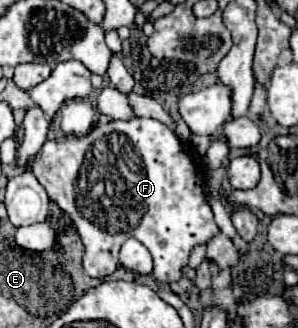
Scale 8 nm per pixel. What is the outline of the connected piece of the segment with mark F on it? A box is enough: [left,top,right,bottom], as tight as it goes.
[31,116,221,284]

